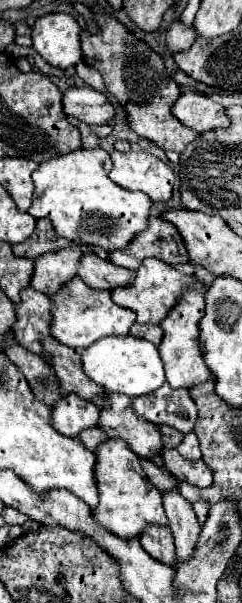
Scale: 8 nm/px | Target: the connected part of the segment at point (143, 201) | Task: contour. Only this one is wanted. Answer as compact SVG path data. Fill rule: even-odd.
M79 148L67 156L45 160L33 172L33 202L29 214L35 218L49 218L55 232L67 240L95 244L111 250L123 250L131 238L145 230L151 200L143 192L131 192L109 180L111 158L101 148Z

